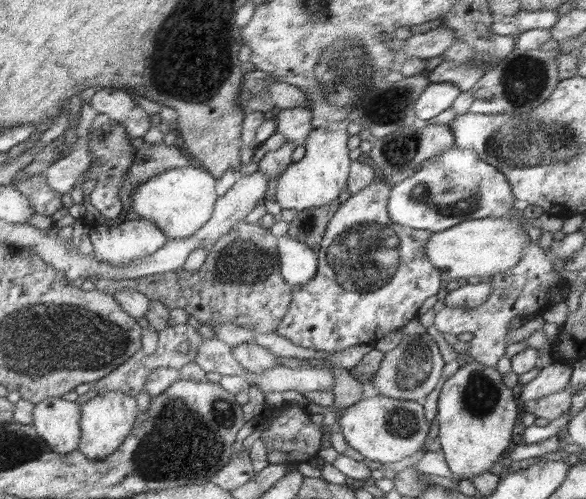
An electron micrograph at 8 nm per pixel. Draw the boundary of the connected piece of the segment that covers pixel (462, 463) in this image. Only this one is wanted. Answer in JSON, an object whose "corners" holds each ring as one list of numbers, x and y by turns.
{"corners":[[468,362,446,381,438,398,439,440,448,467,456,480,470,480,507,455,512,442,512,430,520,409,514,389,503,383,496,367]]}

